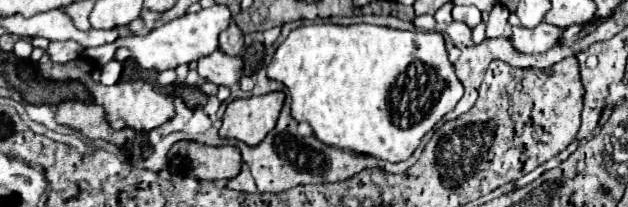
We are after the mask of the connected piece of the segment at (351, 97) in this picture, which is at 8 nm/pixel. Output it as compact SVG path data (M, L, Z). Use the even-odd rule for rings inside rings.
M368 23L358 25L310 25L290 31L284 43L276 49L268 77L282 81L292 97L292 117L310 123L316 139L324 145L338 147L350 153L364 153L386 161L408 159L422 137L454 109L464 95L448 53L442 33L436 31L400 31Z

